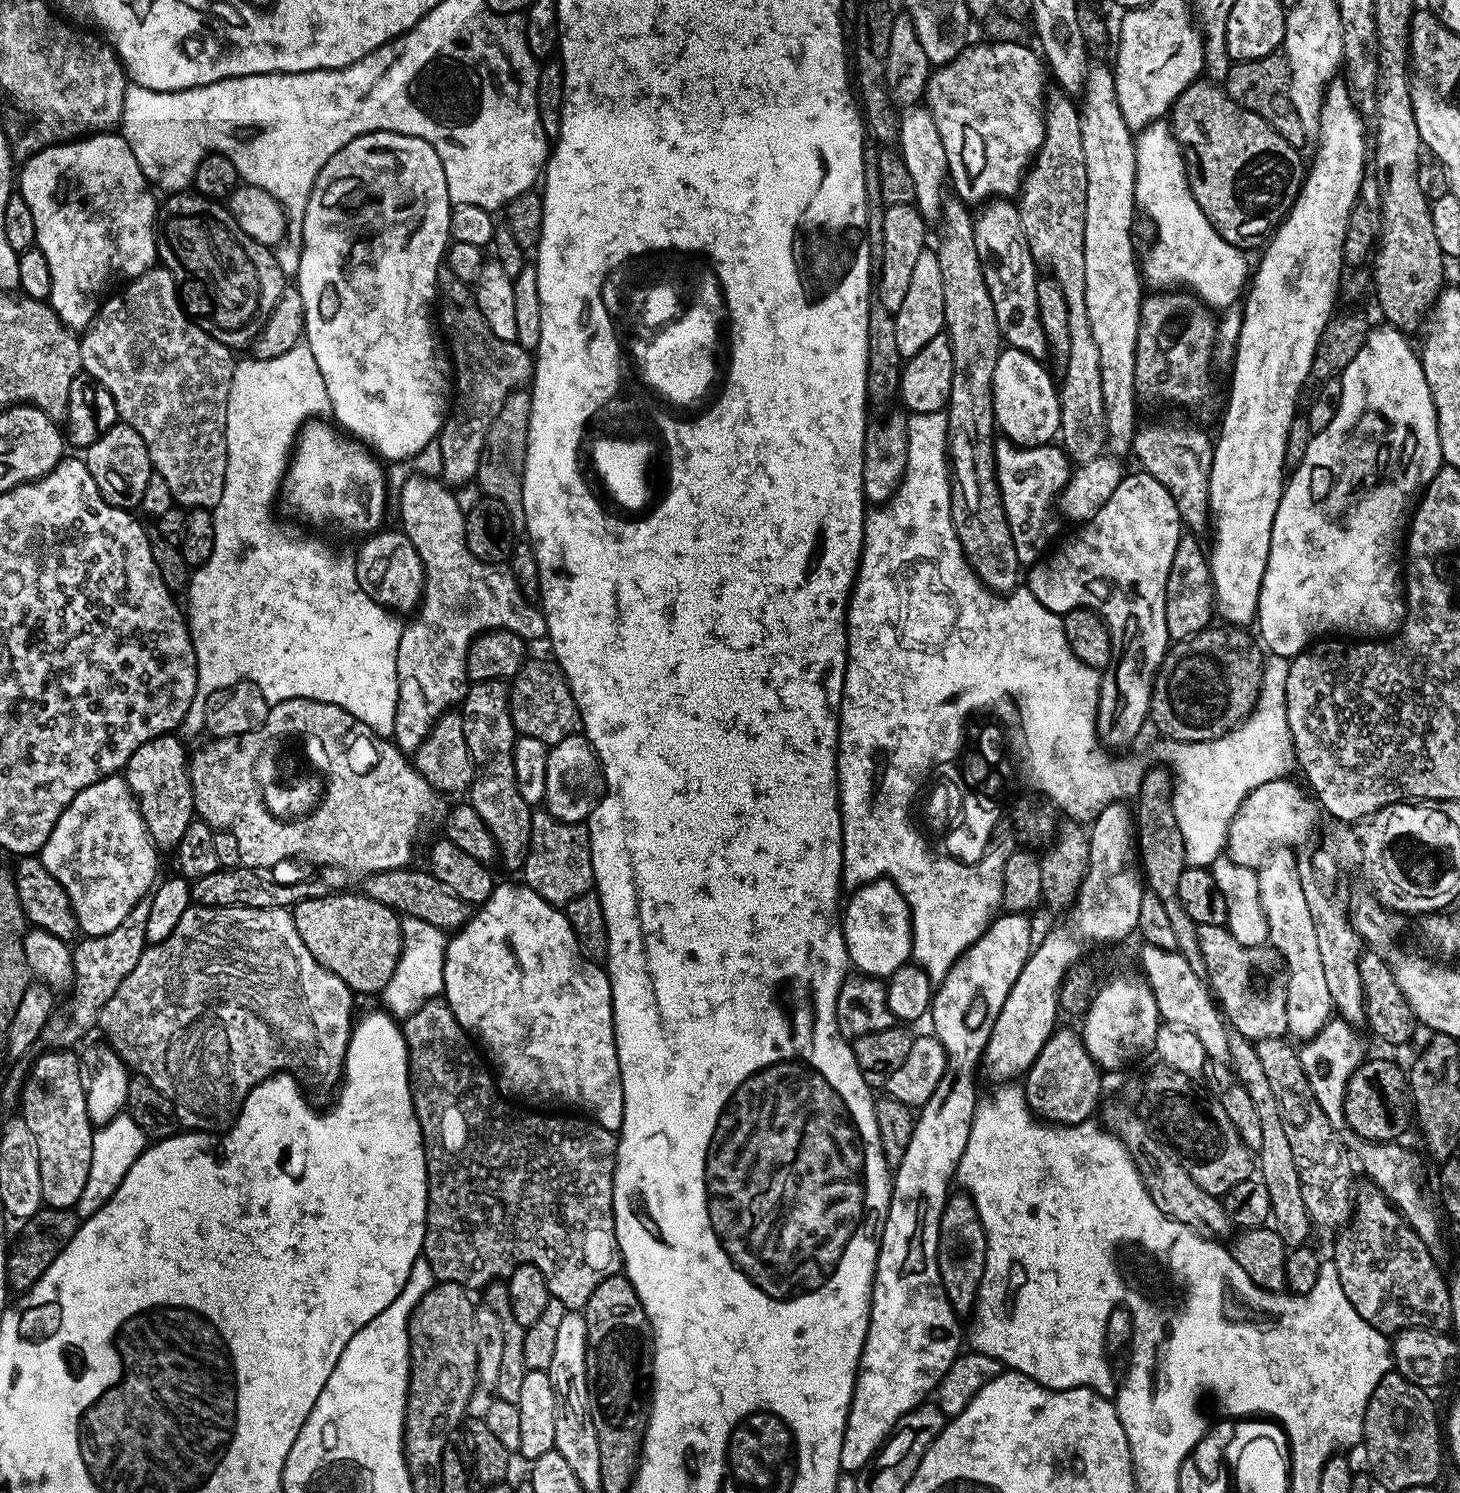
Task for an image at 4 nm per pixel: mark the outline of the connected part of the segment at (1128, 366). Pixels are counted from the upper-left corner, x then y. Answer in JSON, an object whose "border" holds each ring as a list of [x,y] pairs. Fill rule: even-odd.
{"border":[[[1093,63],[1087,72],[1083,86],[1082,101],[1080,104],[1080,125],[1082,126],[1082,148],[1086,163],[1086,219],[1083,223],[1083,253],[1085,255],[1085,281],[1086,281],[1086,314],[1090,318],[1090,330],[1094,333],[1094,343],[1098,345],[1098,367],[1102,370],[1102,406],[1106,410],[1106,430],[1108,431],[1107,451],[1115,457],[1123,457],[1132,447],[1132,439],[1138,430],[1136,424],[1136,343],[1138,342],[1138,326],[1140,325],[1140,302],[1142,291],[1142,272],[1138,267],[1138,256],[1132,246],[1132,224],[1134,210],[1136,211],[1136,146],[1133,129],[1122,117],[1121,107],[1118,106],[1115,71],[1108,65]]]}

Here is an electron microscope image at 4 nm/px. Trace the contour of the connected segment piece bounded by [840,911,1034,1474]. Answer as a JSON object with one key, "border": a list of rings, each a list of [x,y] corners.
{"border":[[[1007,911],[1005,914],[997,915],[992,923],[989,924],[988,929],[978,938],[978,942],[974,942],[969,946],[969,948],[956,959],[954,966],[950,966],[946,978],[935,985],[932,993],[930,1021],[932,1020],[933,1029],[931,1028],[931,1031],[934,1033],[936,1039],[942,1042],[942,1046],[946,1050],[948,1069],[942,1074],[938,1086],[934,1086],[934,1094],[930,1094],[930,1098],[924,1103],[923,1108],[919,1109],[918,1115],[915,1117],[916,1125],[912,1131],[910,1146],[906,1146],[906,1154],[902,1158],[902,1162],[894,1170],[892,1201],[888,1207],[888,1217],[884,1219],[884,1231],[880,1233],[880,1253],[876,1259],[876,1278],[872,1282],[872,1309],[870,1310],[868,1333],[866,1334],[864,1349],[860,1355],[860,1368],[856,1371],[856,1389],[852,1392],[852,1404],[848,1408],[848,1421],[844,1427],[844,1437],[842,1438],[840,1467],[845,1473],[852,1472],[851,1474],[856,1474],[859,1473],[861,1468],[867,1466],[869,1460],[879,1452],[881,1444],[888,1439],[892,1429],[895,1428],[896,1423],[902,1418],[902,1414],[906,1414],[912,1408],[917,1408],[920,1404],[925,1403],[925,1401],[929,1399],[930,1394],[935,1393],[937,1386],[942,1382],[942,1378],[946,1374],[946,1370],[950,1370],[950,1366],[962,1351],[962,1345],[960,1345],[961,1317],[950,1306],[950,1302],[946,1298],[944,1287],[940,1285],[940,1275],[938,1274],[938,1266],[936,1265],[936,1247],[938,1246],[938,1238],[940,1237],[940,1215],[950,1195],[948,1183],[953,1183],[956,1164],[962,1156],[962,1150],[966,1148],[972,1119],[976,1116],[976,1102],[978,1099],[978,1091],[976,1092],[976,1067],[978,1069],[981,1067],[984,1059],[984,1051],[990,1042],[990,1034],[994,1030],[994,1022],[998,1018],[998,1014],[1002,1010],[1002,1006],[1014,986],[1014,982],[1018,982],[1018,974],[1022,974],[1022,966],[1026,966],[1028,956],[1034,947],[1032,924],[1028,919],[1029,917],[1023,912]]]}

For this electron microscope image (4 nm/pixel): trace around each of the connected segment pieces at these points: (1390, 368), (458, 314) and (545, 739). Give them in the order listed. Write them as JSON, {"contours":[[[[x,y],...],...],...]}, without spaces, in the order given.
{"contours":[[[[1380,322],[1377,328],[1367,329],[1365,344],[1354,360],[1342,371],[1342,394],[1340,405],[1326,430],[1315,433],[1306,446],[1306,458],[1287,477],[1284,493],[1278,510],[1274,514],[1274,526],[1270,534],[1270,554],[1266,562],[1266,574],[1262,578],[1262,590],[1258,598],[1256,620],[1260,624],[1260,636],[1264,639],[1267,650],[1274,656],[1297,656],[1313,642],[1339,633],[1344,638],[1384,638],[1395,633],[1404,623],[1406,611],[1406,588],[1402,583],[1402,541],[1410,523],[1410,513],[1422,495],[1422,489],[1434,478],[1438,467],[1438,434],[1436,433],[1436,410],[1430,386],[1424,377],[1421,357],[1417,349],[1408,345],[1403,331],[1392,327],[1387,322]]],[[[448,306],[445,312],[439,313],[438,320],[444,323],[443,335],[446,337],[446,348],[450,353],[454,373],[454,403],[450,408],[450,418],[445,419],[444,427],[440,429],[438,439],[442,448],[442,466],[439,475],[445,484],[472,484],[476,471],[484,453],[484,443],[488,437],[494,418],[498,418],[498,410],[502,410],[502,402],[510,393],[523,389],[531,381],[534,371],[534,356],[529,349],[524,348],[515,340],[503,340],[490,330],[486,318],[474,306]]],[[[528,658],[525,660],[516,676],[510,680],[508,705],[510,706],[512,721],[519,735],[538,738],[538,742],[551,746],[562,742],[562,738],[577,735],[581,731],[582,725],[580,723],[580,711],[574,702],[574,694],[570,690],[568,679],[564,677],[564,671],[560,669],[560,665],[556,663],[555,659],[547,659],[533,660],[533,658]]]]}

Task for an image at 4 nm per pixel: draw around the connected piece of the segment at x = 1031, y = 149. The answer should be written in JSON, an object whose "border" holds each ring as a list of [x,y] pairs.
{"border":[[[1015,40],[987,43],[969,43],[949,64],[939,65],[929,75],[926,93],[926,107],[934,118],[934,126],[938,126],[942,146],[946,146],[951,191],[953,188],[953,193],[969,206],[980,206],[993,198],[1015,197],[1028,165],[1044,141],[1050,72],[1041,53]]]}

